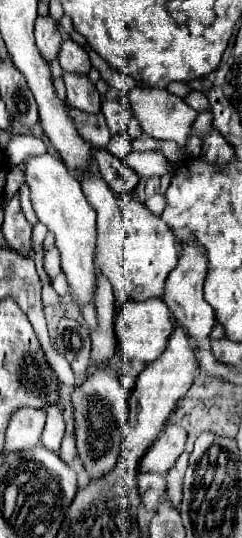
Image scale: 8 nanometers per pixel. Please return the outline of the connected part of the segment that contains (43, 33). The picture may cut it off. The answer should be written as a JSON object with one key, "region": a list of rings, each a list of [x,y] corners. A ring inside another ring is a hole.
{"region":[[[38,16],[38,20],[36,20],[36,46],[40,50],[40,56],[48,64],[52,64],[58,58],[60,44],[62,44],[62,38],[60,38],[60,32],[58,32],[58,26],[54,24],[54,20],[50,16],[46,16],[46,18]]]}

